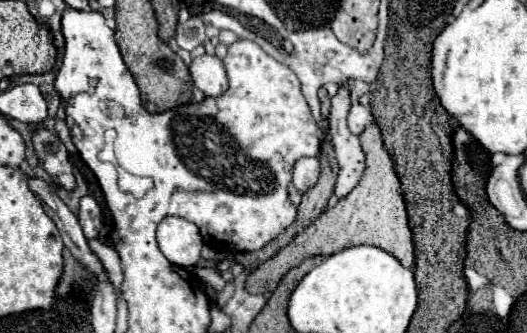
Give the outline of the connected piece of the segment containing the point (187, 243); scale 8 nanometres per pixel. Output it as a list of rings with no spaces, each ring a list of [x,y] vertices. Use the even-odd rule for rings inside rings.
[[[166,217],[158,225],[158,247],[178,267],[192,269],[200,259],[202,245],[200,229],[182,217]]]

